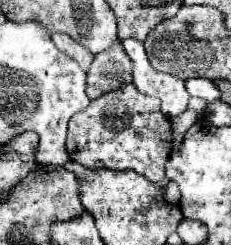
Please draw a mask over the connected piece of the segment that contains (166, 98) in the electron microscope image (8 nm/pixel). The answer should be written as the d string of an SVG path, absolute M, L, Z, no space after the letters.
M128 39L122 45L124 45L126 55L134 63L134 71L132 71L134 87L148 97L160 99L160 109L162 109L162 113L166 113L168 119L174 119L180 113L184 113L188 107L188 101L190 101L184 81L178 77L154 71L154 67L150 65L150 61L146 57L142 43Z

